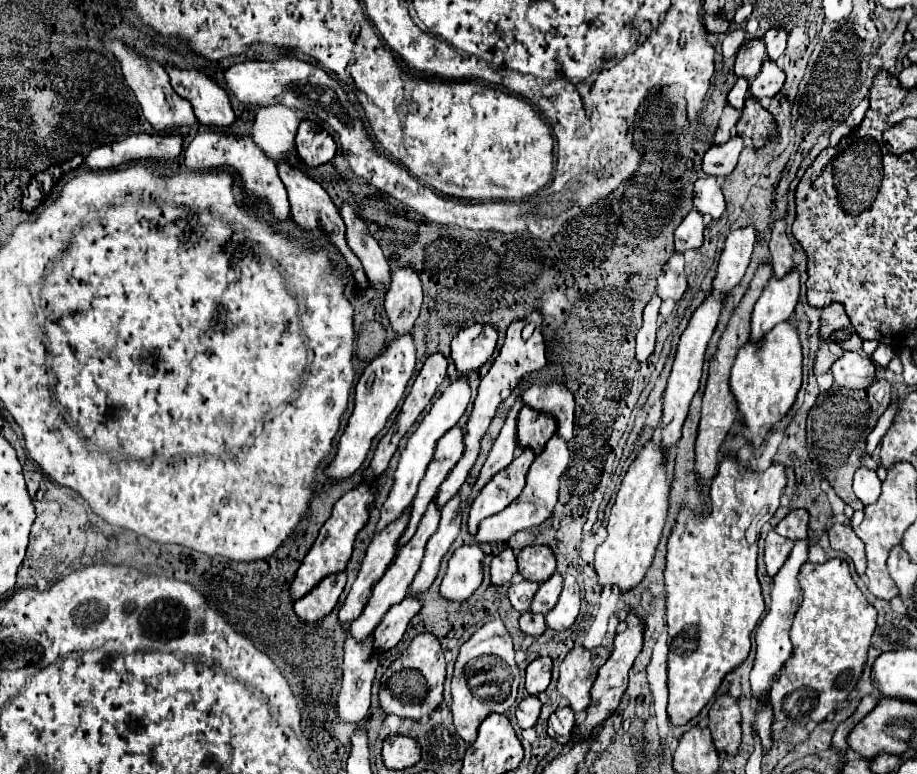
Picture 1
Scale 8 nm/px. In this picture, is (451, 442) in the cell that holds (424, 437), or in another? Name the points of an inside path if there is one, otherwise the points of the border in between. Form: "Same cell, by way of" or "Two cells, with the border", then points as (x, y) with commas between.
Two cells, with the border (409, 510), (418, 492), (420, 481), (424, 478), (428, 465), (433, 459), (437, 442), (450, 429), (457, 426)

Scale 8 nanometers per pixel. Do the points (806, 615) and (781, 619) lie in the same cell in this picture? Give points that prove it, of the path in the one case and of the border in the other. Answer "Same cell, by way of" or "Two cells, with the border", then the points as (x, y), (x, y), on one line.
Two cells, with the border (769, 698), (774, 679), (782, 670), (784, 663), (792, 656), (793, 645), (789, 632), (794, 615), (803, 599), (797, 576), (802, 565), (808, 562)

